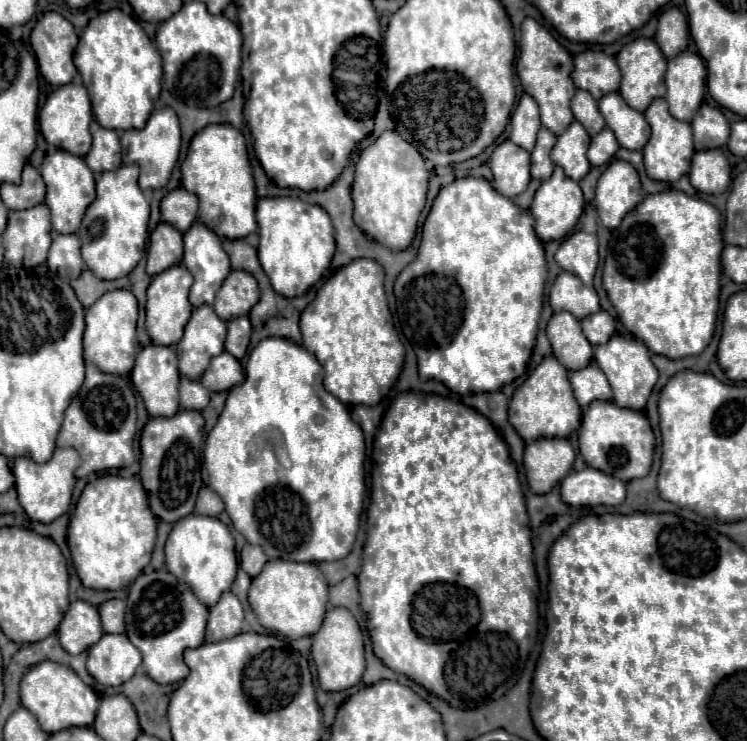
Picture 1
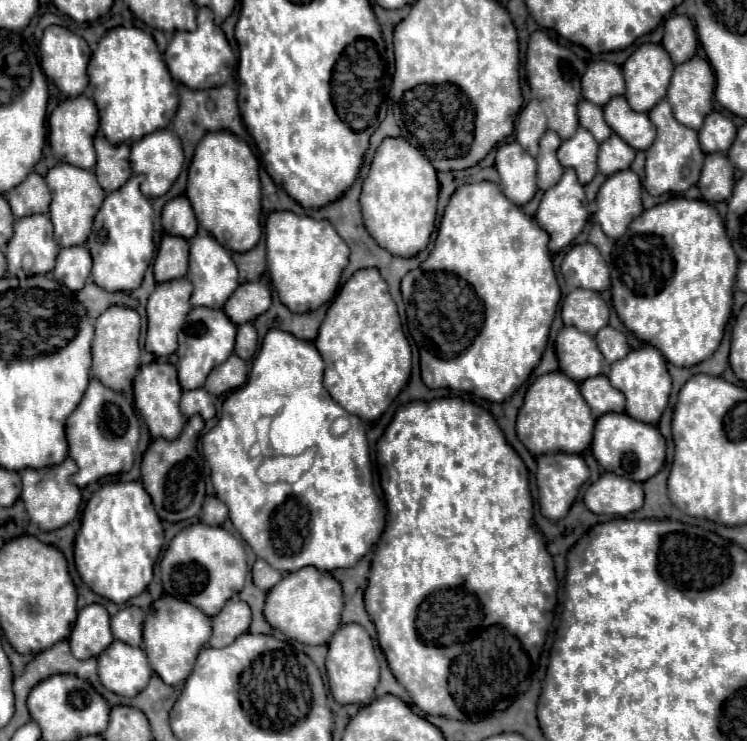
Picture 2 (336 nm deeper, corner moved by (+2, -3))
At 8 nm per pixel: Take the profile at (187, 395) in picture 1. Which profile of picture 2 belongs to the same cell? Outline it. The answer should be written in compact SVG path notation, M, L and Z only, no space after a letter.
M192 389L192 391L184 391L182 393L182 401L180 401L180 409L186 417L192 415L200 415L202 419L212 419L216 415L212 397L206 393L206 389Z

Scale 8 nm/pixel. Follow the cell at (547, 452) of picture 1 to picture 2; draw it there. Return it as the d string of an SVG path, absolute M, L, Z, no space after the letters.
M546 453L546 455L538 455L536 457L536 483L538 483L538 503L540 503L540 511L544 517L558 521L562 519L570 505L574 503L578 489L582 487L582 483L590 477L590 471L584 463L584 459L576 453Z

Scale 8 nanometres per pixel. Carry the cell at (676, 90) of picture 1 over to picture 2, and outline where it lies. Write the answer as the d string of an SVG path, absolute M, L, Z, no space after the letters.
M700 57L676 65L668 87L668 103L672 105L674 117L690 127L700 129L704 117L712 111L714 95L714 71L710 63Z

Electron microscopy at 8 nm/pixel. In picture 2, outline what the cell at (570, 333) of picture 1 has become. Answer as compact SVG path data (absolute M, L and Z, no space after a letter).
M576 327L560 329L556 337L556 357L560 371L578 383L602 373L602 353L594 337Z

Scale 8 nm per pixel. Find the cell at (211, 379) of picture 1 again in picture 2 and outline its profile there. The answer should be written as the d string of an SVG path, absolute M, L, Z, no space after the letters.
M230 355L222 365L214 367L210 377L204 383L204 389L210 395L222 395L232 389L238 389L240 385L246 383L246 361L242 361L238 355Z

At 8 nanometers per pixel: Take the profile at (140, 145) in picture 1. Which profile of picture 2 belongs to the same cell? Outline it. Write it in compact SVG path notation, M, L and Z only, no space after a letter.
M160 129L160 131L148 133L146 137L142 137L142 139L132 143L130 163L132 163L132 171L136 175L144 175L144 181L140 185L142 193L146 197L160 197L172 187L172 183L178 179L178 175L182 171L182 165L184 165L182 143L180 143L178 135L168 131L168 129Z

